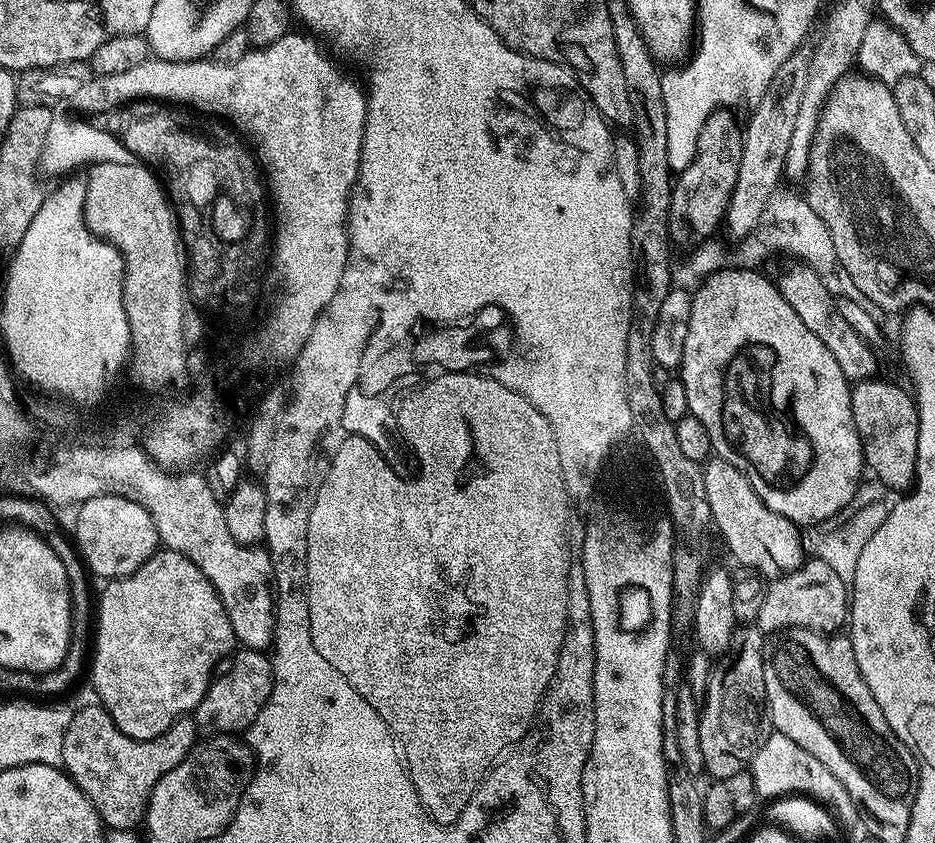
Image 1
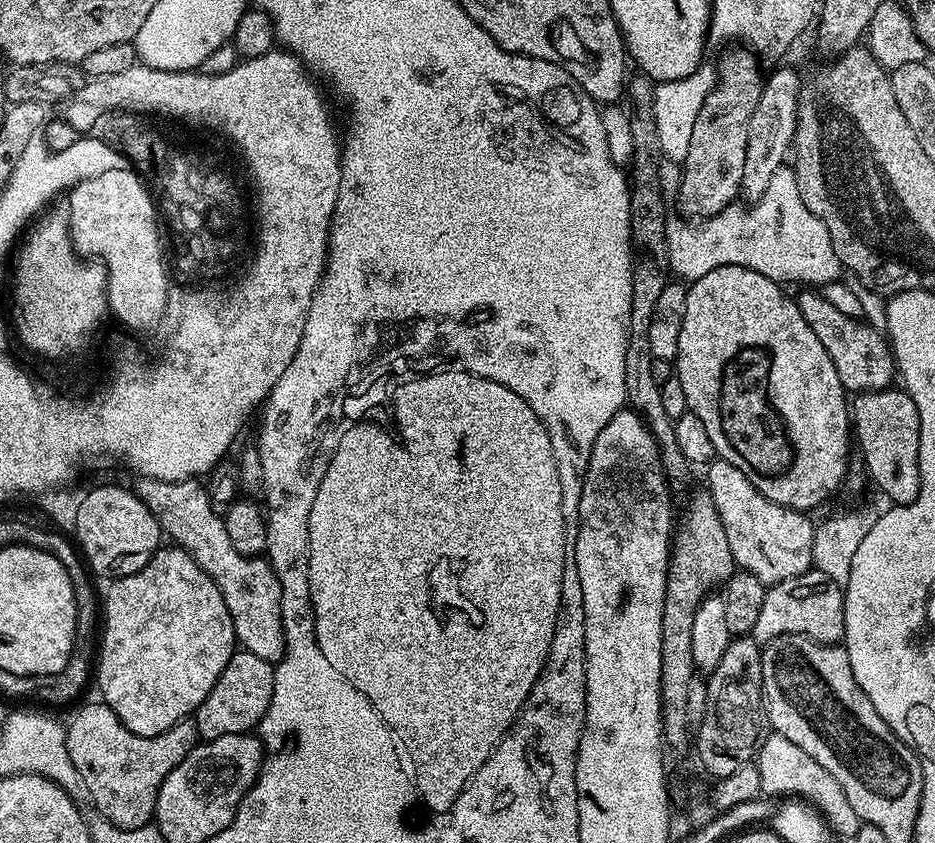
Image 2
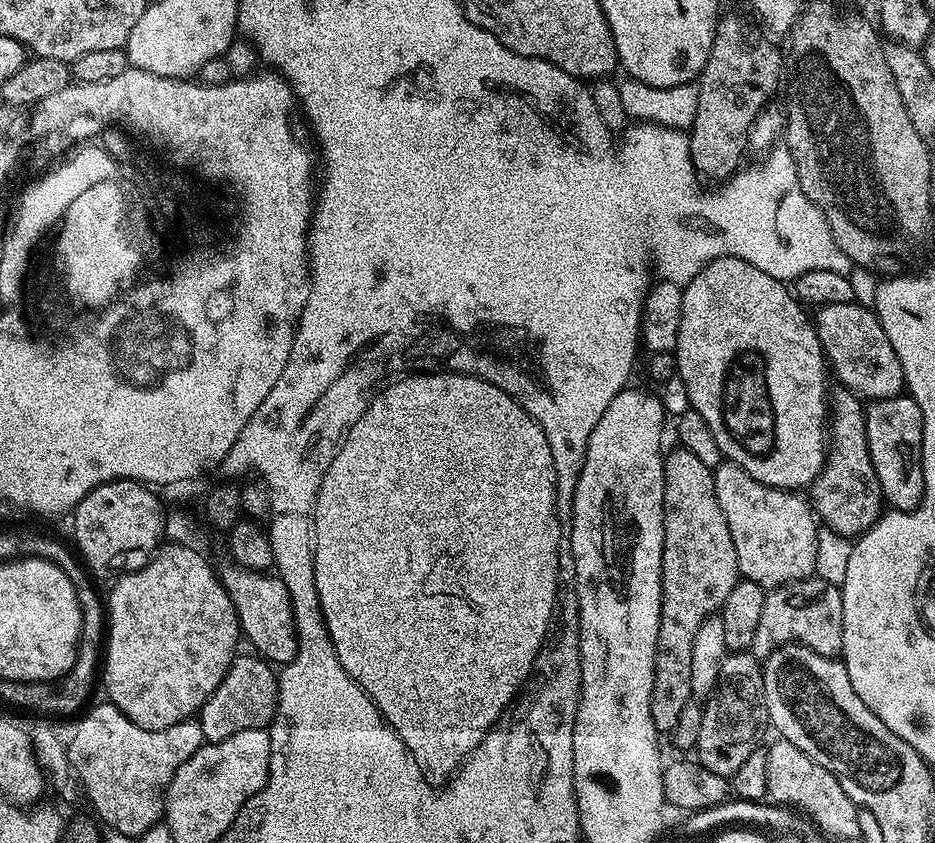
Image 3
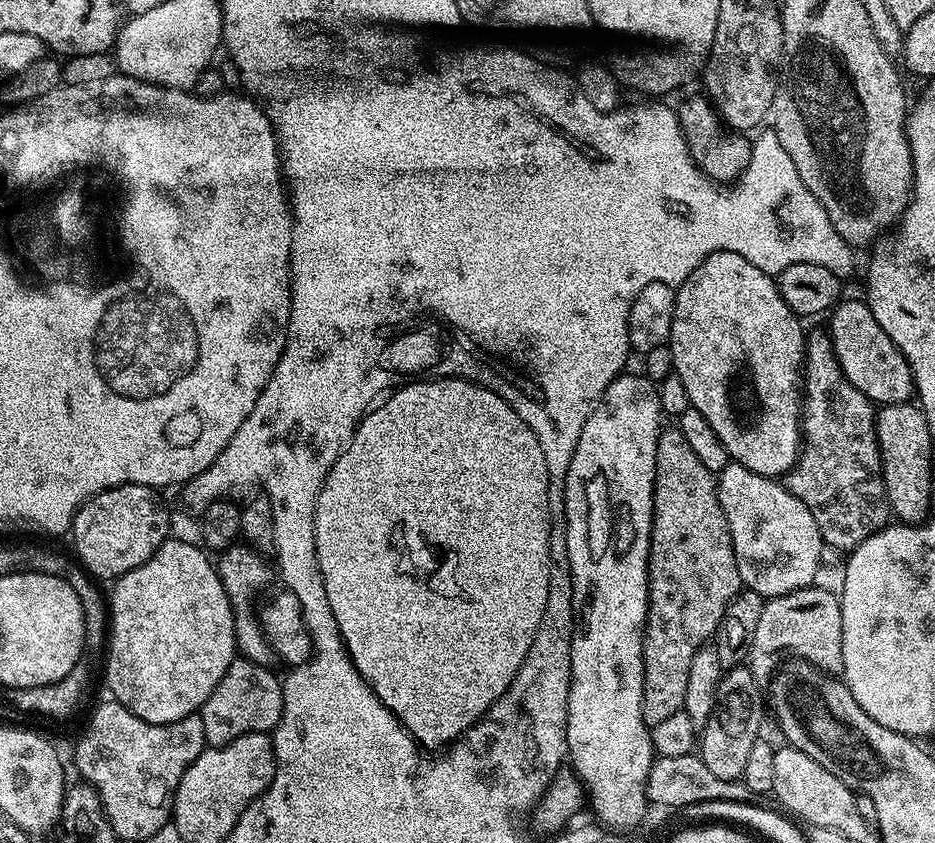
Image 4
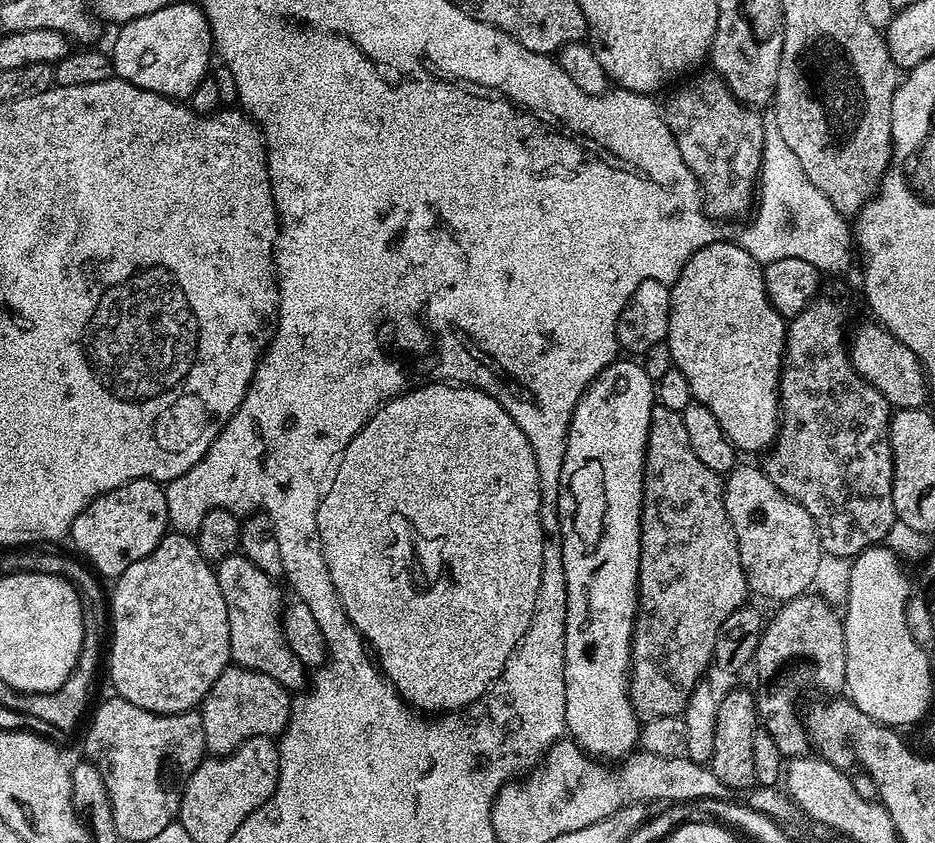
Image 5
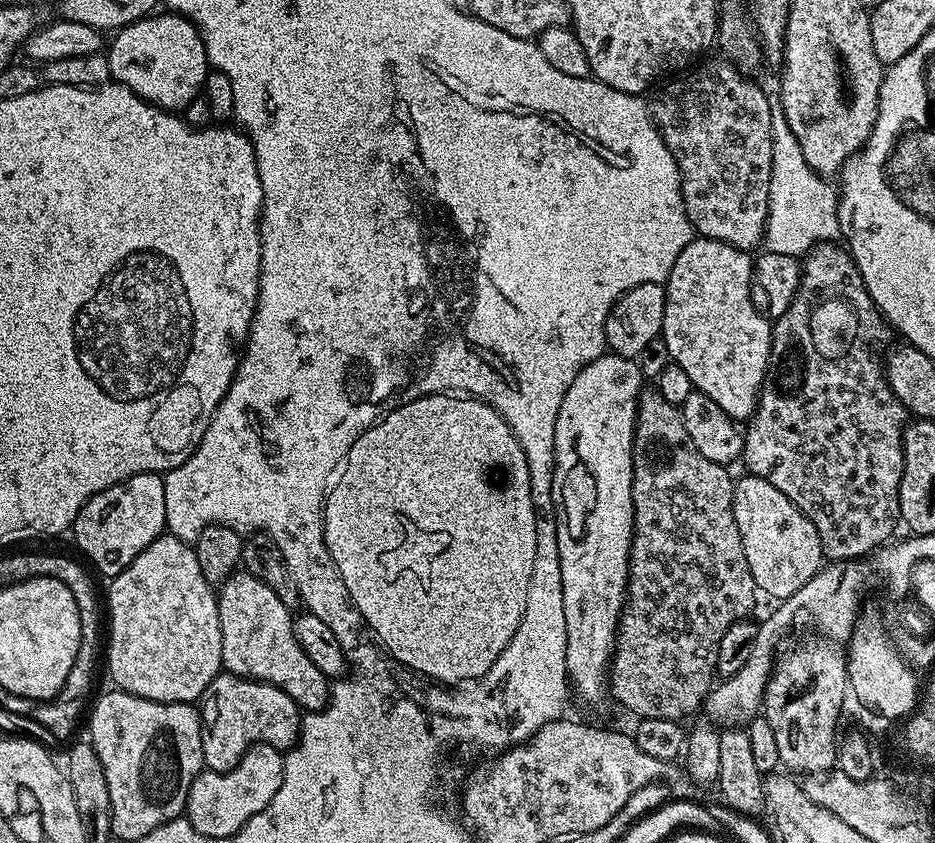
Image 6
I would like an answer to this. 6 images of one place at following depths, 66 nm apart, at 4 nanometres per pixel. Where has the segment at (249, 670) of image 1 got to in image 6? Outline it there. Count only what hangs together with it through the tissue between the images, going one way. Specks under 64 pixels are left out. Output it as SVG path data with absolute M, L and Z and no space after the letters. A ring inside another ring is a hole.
M221 671L214 682L210 682L207 695L200 722L205 769L228 772L244 757L246 750L264 744L287 750L300 737L302 709L292 701L290 694L278 690L278 686Z

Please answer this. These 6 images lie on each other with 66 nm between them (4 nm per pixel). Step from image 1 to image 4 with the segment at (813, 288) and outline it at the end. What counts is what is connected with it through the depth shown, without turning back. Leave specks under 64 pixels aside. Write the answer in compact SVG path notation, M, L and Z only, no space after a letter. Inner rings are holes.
M863 299L847 300L841 301L829 313L830 324L826 326L831 338L832 349L844 377L851 382L852 386L856 386L858 390L866 394L875 405L907 403L915 393L912 367L906 362L902 352L894 345L893 339L886 334L886 330L883 330L882 326L879 326L878 322L875 321L874 314L870 311L868 304Z

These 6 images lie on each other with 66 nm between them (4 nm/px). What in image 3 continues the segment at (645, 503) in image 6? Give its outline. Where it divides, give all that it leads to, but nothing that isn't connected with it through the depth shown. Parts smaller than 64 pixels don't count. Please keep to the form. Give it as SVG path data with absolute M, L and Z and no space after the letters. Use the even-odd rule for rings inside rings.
M679 446L673 447L664 457L664 545L662 546L662 610L660 611L660 625L658 626L658 646L656 647L656 673L654 674L654 690L652 691L652 717L657 733L671 734L674 726L678 726L678 714L682 714L682 706L686 706L693 699L690 690L690 650L694 650L694 634L698 634L698 626L706 622L708 616L719 613L726 602L726 594L734 590L734 586L742 579L738 566L738 554L734 550L734 538L730 538L730 526L726 526L726 514L722 514L722 506L718 506L718 498L714 494L713 469L706 466L706 462L694 458L690 450Z

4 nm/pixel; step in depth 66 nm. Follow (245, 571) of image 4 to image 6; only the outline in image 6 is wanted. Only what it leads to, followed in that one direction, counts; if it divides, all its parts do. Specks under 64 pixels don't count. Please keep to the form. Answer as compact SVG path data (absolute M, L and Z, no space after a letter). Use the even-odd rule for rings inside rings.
M237 570L219 585L216 605L222 626L223 671L233 672L236 676L245 676L248 680L261 680L278 686L278 690L290 694L292 701L305 713L316 712L327 706L330 695L329 677L324 676L322 670L318 670L318 666L314 666L314 662L306 658L306 650L298 646L298 638L294 635L292 625L293 613L278 599L278 594L274 594L274 590L266 586L266 582L254 578L254 574Z

